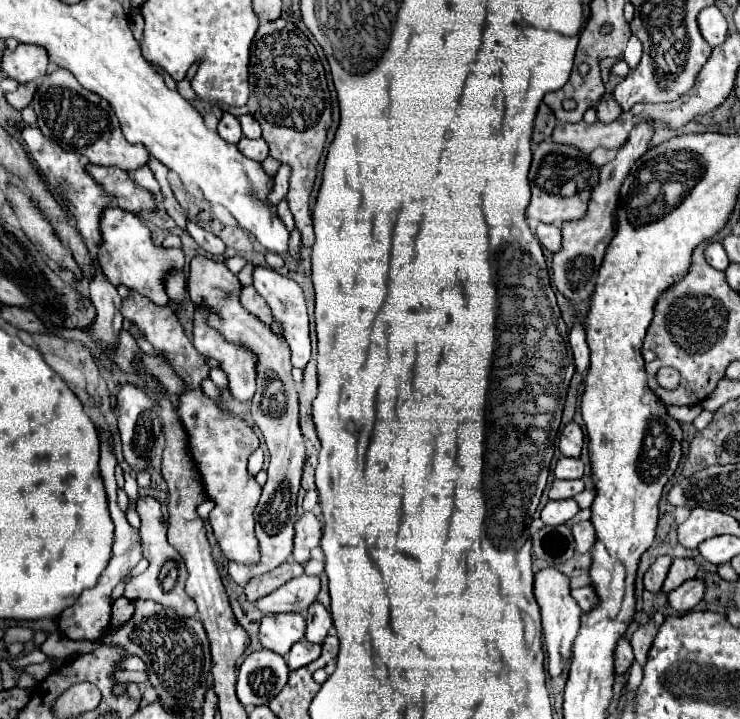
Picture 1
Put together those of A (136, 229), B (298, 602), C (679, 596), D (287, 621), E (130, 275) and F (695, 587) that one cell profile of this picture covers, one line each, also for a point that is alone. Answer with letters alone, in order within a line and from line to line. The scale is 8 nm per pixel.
A E
B
C F
D

